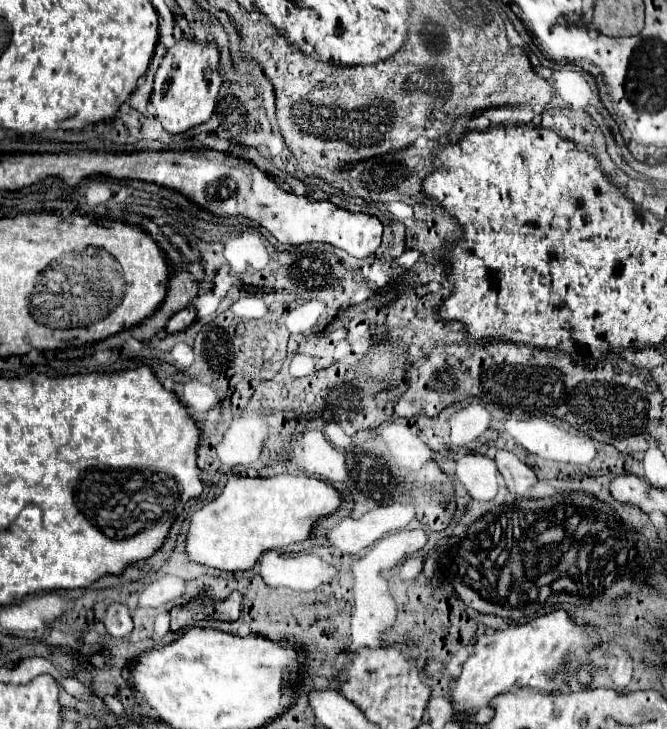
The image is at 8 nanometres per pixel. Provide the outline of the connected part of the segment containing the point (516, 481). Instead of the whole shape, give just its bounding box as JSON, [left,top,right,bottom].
[495,451,537,499]

